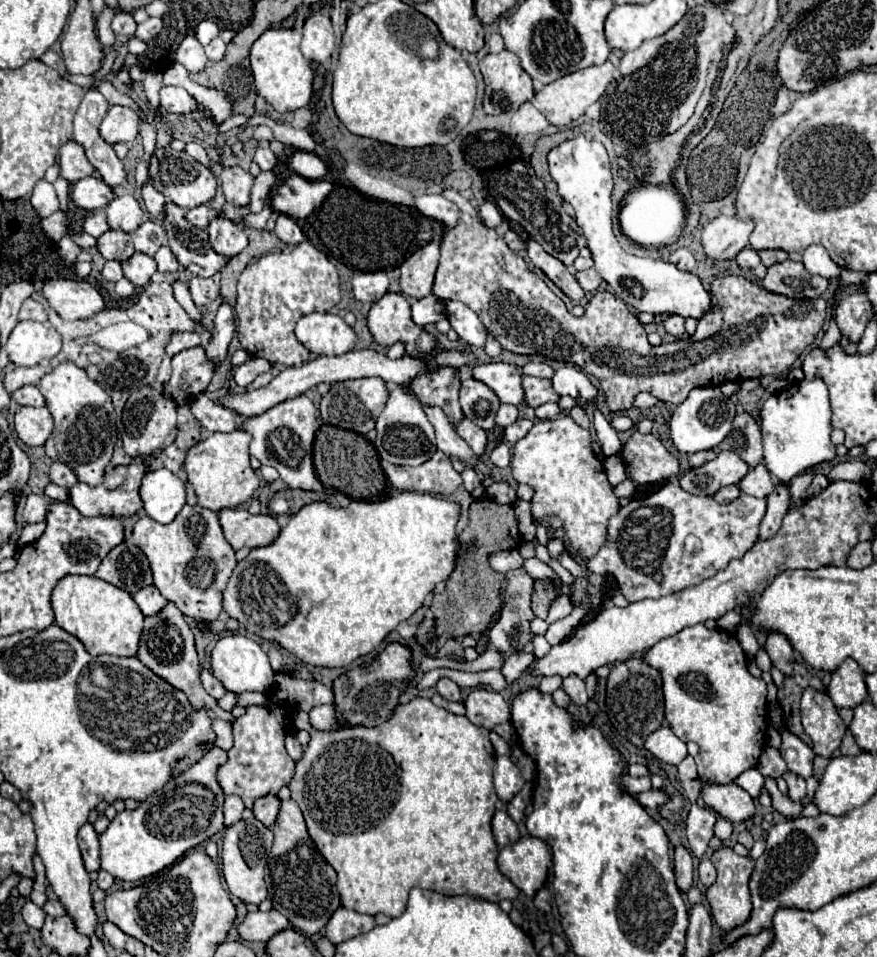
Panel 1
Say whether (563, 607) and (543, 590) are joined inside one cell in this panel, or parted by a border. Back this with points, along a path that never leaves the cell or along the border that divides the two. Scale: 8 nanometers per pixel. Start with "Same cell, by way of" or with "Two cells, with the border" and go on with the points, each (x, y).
Two cells, with the border (546, 620), (546, 618), (548, 618), (548, 612), (550, 611), (550, 606), (553, 604), (553, 601), (557, 597), (560, 597), (561, 595), (570, 596)

